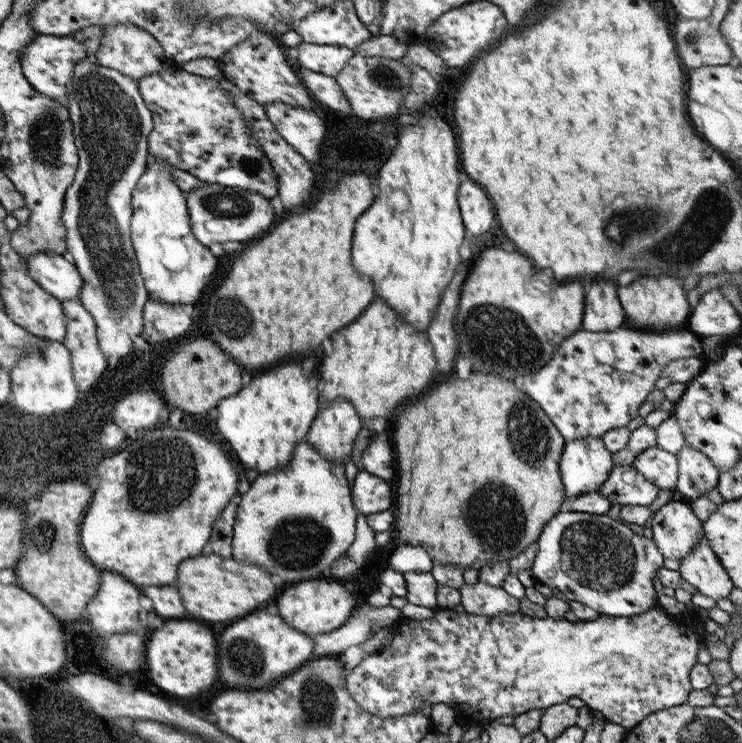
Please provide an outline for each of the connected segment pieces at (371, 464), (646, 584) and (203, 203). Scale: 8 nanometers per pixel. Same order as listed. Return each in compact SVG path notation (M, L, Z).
M373 435L369 444L361 452L361 468L365 472L380 478L383 482L393 483L395 476L394 449L385 435Z
M559 511L537 537L533 579L555 588L569 601L581 602L599 615L630 617L658 606L653 578L663 556L653 541L639 537L616 515Z
M199 183L197 188L183 193L183 197L185 197L191 232L195 240L203 246L208 246L212 242L223 243L227 240L244 242L247 238L265 232L275 218L269 199L231 186Z

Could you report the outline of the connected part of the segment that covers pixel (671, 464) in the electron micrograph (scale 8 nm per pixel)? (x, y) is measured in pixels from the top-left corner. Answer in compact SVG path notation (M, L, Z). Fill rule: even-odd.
M649 447L634 456L632 466L659 489L674 489L678 470L674 454L657 447Z

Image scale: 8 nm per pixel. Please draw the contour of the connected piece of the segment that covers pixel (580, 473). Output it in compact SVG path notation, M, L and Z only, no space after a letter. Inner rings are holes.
M600 438L565 441L558 462L564 498L595 492L612 466L611 453L605 450Z

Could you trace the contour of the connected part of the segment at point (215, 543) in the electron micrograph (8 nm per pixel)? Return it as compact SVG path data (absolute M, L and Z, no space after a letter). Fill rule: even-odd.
M230 501L223 507L219 518L213 522L213 530L203 554L215 552L221 556L232 556L232 527L237 516L236 510L237 505Z

